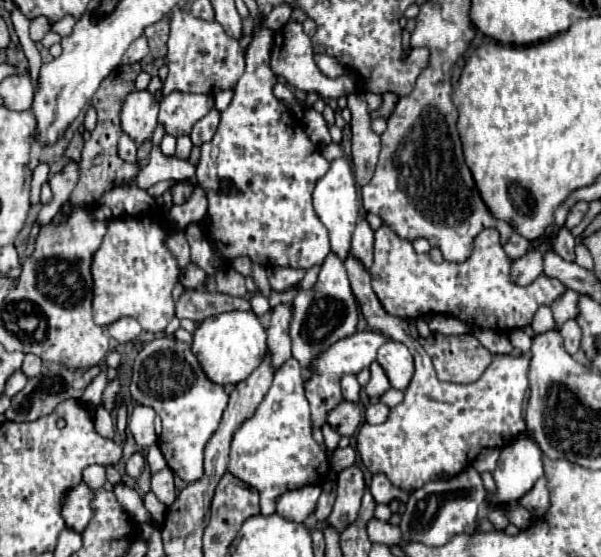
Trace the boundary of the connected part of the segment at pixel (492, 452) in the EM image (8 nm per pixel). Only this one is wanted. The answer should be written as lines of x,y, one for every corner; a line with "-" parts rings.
486,449
478,455
478,459
472,463
480,473
488,471
492,473
496,469
496,463
498,463
498,455
500,455
500,449

